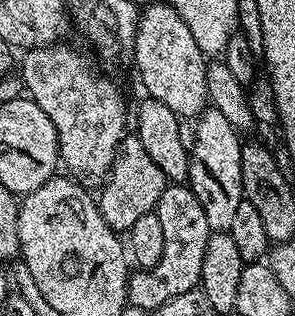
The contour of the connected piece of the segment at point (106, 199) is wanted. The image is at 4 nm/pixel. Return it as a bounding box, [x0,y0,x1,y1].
[97,136,168,232]

